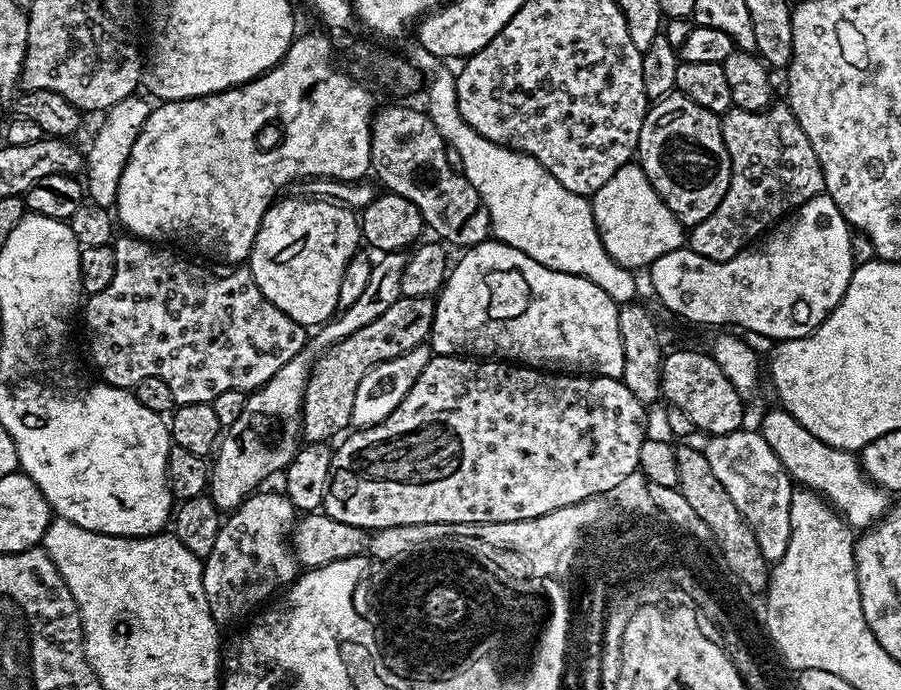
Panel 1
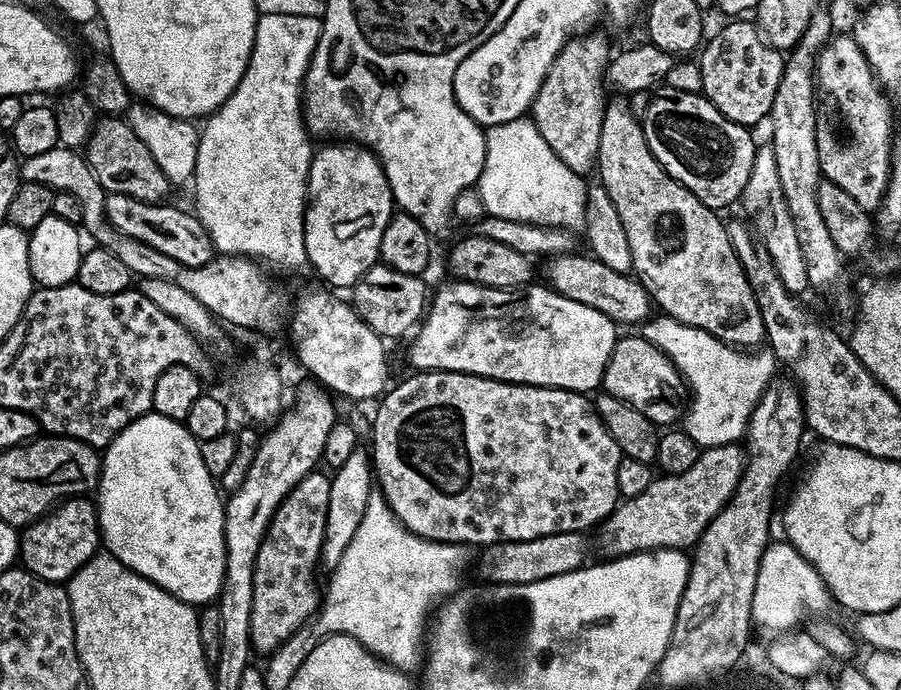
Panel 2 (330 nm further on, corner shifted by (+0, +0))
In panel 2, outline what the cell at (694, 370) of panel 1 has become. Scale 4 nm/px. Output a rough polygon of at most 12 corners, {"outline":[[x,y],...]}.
{"outline":[[621,335],[603,391],[657,426],[686,404],[684,377],[645,336]]}

